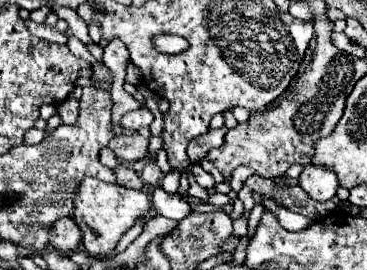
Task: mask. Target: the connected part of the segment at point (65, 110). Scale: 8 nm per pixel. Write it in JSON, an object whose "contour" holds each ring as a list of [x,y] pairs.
{"contour":[[[72,97],[62,101],[58,105],[58,117],[60,117],[62,125],[72,125],[76,121],[76,117],[78,117],[78,101],[72,99]]]}

